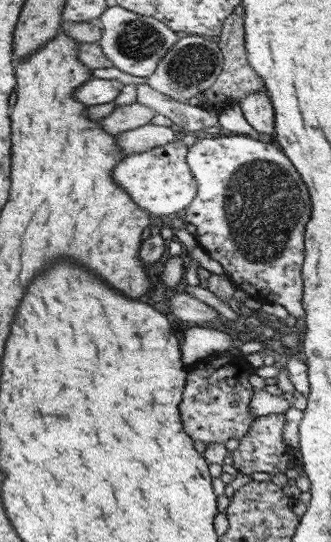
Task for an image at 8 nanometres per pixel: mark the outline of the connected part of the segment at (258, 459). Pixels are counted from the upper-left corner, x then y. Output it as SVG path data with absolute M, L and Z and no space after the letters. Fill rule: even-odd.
M269 414L257 417L251 422L249 430L246 430L244 437L238 440L237 449L230 453L232 466L243 474L253 474L253 472L265 472L265 474L279 475L285 472L295 462L295 453L284 443L282 437L283 414Z

